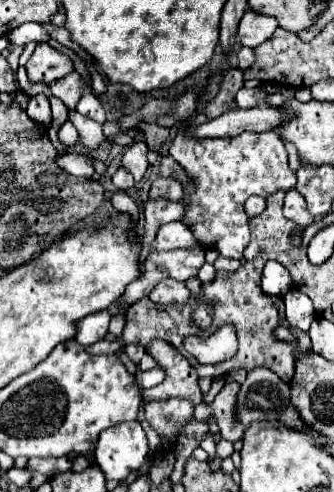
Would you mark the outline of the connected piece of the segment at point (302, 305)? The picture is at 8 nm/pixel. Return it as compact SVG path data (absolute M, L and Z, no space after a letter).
M290 290L284 296L284 304L286 304L286 320L288 320L290 328L298 328L302 332L308 332L310 324L314 322L312 300L298 290Z

